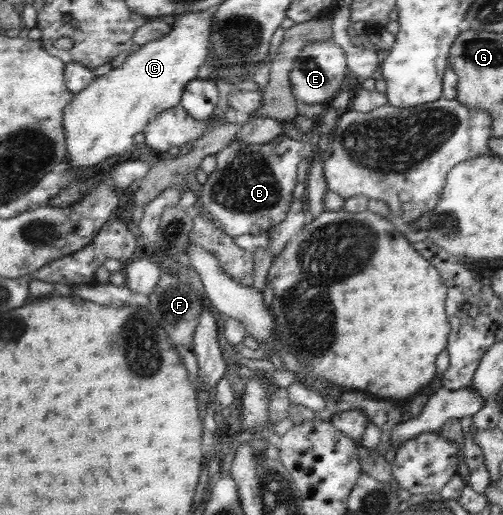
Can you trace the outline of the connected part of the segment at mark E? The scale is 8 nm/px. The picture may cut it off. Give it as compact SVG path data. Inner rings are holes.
M332 40L309 43L296 56L290 71L290 82L293 95L307 105L328 105L345 86L345 76L349 71L346 65L346 54Z

